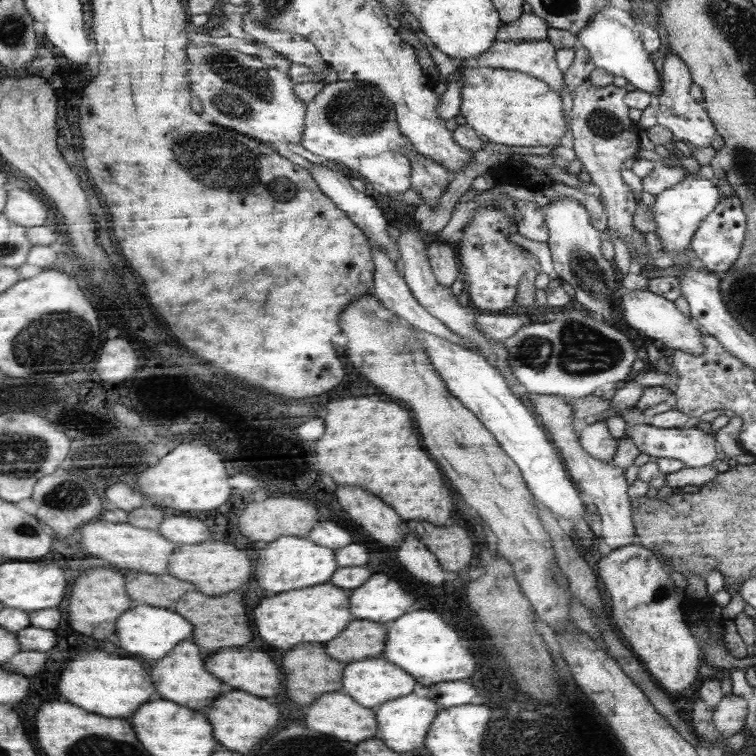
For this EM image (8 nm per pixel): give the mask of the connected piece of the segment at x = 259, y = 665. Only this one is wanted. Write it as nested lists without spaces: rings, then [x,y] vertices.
[[[222,648],[222,652],[216,652],[214,656],[206,658],[206,668],[214,672],[224,684],[230,684],[244,692],[254,692],[256,696],[274,696],[282,690],[282,670],[266,652],[252,652],[246,648]]]

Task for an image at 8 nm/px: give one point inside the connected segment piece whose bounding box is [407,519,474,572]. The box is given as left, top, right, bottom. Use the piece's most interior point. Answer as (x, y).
(452, 544)

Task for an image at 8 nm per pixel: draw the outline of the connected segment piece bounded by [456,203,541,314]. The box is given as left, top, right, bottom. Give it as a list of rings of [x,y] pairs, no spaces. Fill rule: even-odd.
[[[484,203],[472,221],[462,230],[463,239],[457,242],[457,255],[460,260],[462,281],[468,292],[470,304],[484,312],[509,313],[514,309],[516,288],[527,270],[540,271],[540,264],[534,255],[517,243],[508,241],[506,237],[516,232],[517,226],[510,223],[500,209]]]

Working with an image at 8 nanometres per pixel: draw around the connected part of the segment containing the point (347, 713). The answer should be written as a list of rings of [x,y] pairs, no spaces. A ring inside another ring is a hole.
[[[332,692],[308,706],[304,720],[318,732],[332,734],[346,742],[361,743],[378,733],[377,716],[372,710],[346,693]]]

